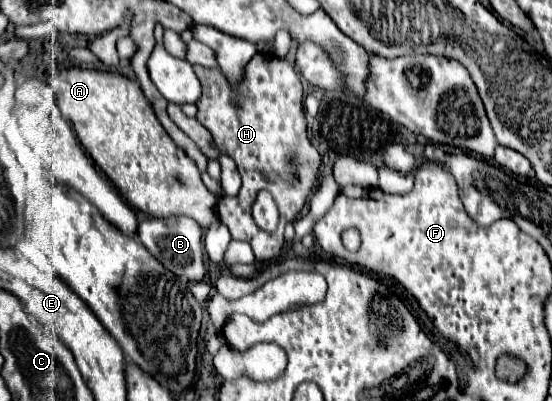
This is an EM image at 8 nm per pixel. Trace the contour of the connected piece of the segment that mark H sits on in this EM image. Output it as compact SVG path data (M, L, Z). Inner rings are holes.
M257 53L251 59L251 63L247 65L245 79L243 79L243 83L239 83L241 87L231 87L219 69L205 69L205 67L193 67L193 69L199 75L199 81L203 87L203 95L197 101L197 107L199 107L197 119L213 133L215 143L221 149L221 153L227 153L231 159L235 159L239 173L243 177L243 187L239 189L239 193L235 197L227 197L227 195L219 197L217 217L229 229L233 239L247 241L253 247L255 259L259 263L269 261L281 253L281 249L285 245L285 239L283 239L285 225L289 221L293 221L297 217L297 213L303 209L307 197L313 193L317 177L323 171L323 161L321 161L317 149L307 139L307 123L305 123L305 113L303 113L303 103L301 103L303 101L301 77L289 59L279 59L279 57L261 55L261 53ZM261 189L271 191L275 203L279 205L281 221L279 221L279 227L275 233L267 233L267 231L259 229L251 217L251 205L255 201L255 195Z

